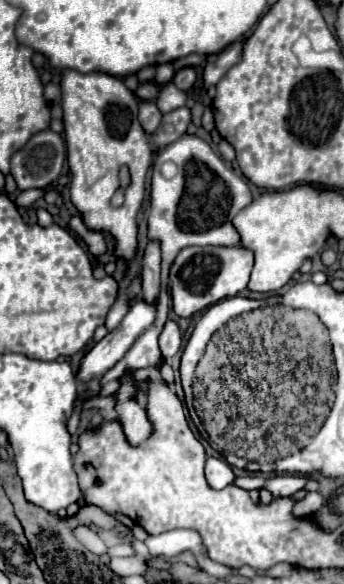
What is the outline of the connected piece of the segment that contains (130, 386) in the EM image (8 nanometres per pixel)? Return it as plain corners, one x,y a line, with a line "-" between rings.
126,375
122,379
122,387
118,391
118,405
116,405
116,419
122,423
124,433
128,437
128,441
132,445
140,445
144,441
148,441
150,433
152,433
152,425
146,417
144,407
140,407
134,401
136,389
134,389
134,381
130,375

